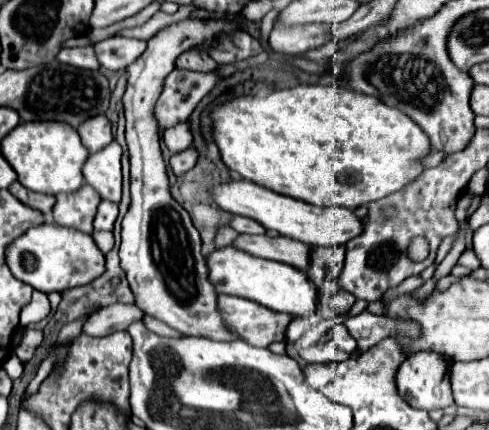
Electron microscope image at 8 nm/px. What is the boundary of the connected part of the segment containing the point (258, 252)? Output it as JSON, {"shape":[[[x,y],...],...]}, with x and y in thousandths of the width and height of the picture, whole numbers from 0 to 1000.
{"shape":[[[495,544],[483,553],[479,572],[487,572],[491,581],[519,591],[528,600],[544,600],[544,605],[564,605],[564,609],[581,609],[593,614],[609,628],[626,628],[634,614],[634,567],[609,563],[601,553],[585,553],[585,549],[507,549]]]}

